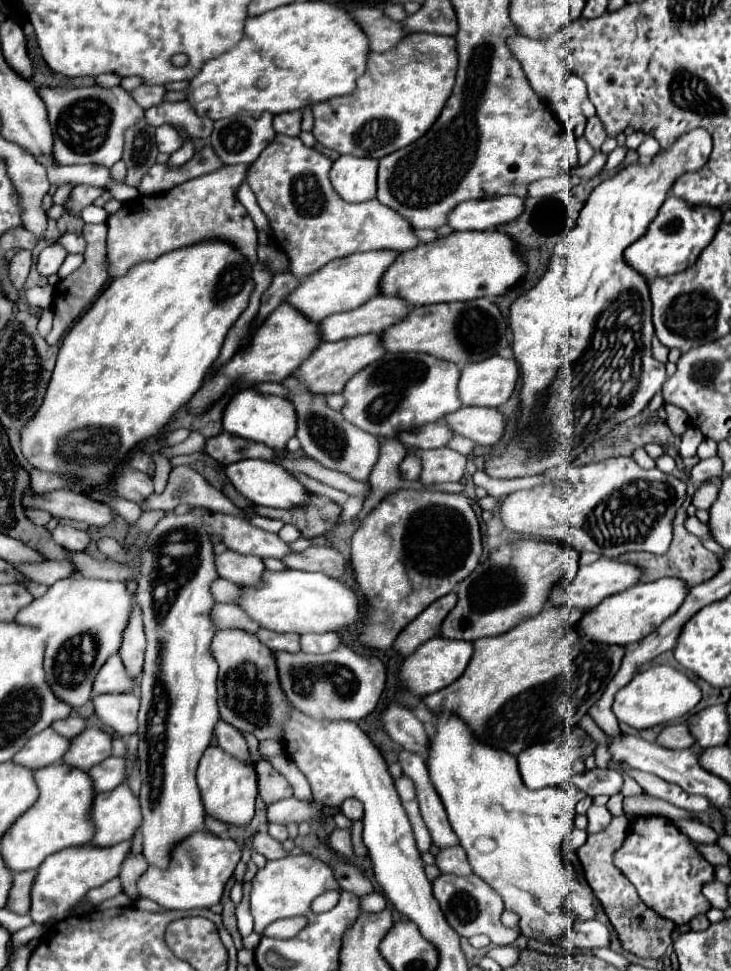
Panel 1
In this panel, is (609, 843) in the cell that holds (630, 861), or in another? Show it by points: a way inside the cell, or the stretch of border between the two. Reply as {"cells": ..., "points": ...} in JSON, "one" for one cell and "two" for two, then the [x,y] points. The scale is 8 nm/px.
{"cells":"two","points":[[629,825],[623,846],[614,854],[615,865],[634,885],[640,900],[663,919],[669,920],[672,925]]}

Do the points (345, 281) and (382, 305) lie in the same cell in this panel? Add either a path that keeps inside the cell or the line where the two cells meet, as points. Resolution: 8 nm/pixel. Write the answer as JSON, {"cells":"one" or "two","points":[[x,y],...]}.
{"cells":"two","points":[[319,323],[322,323],[324,318],[332,314],[355,310],[358,306],[362,306],[362,304],[379,296],[381,293]]}

